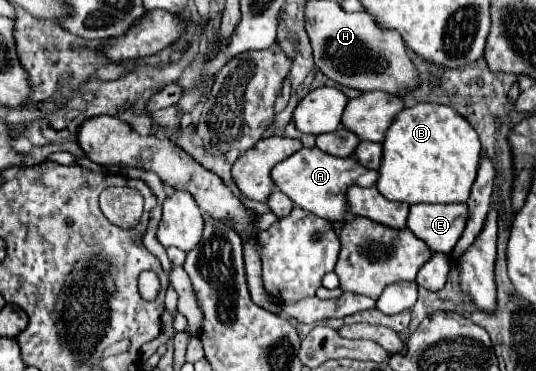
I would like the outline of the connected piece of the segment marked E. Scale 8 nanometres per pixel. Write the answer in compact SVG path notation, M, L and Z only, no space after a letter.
M413 204L407 228L427 242L433 252L451 254L469 218L465 204Z

